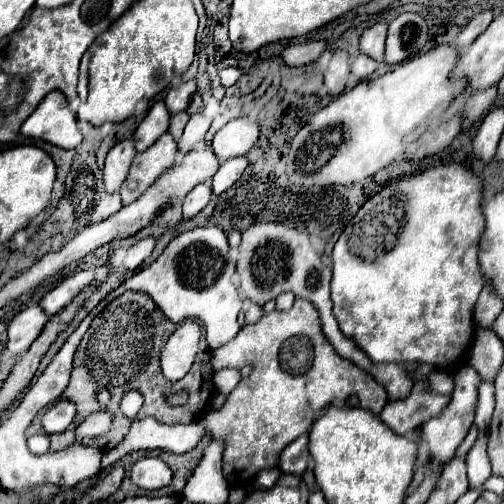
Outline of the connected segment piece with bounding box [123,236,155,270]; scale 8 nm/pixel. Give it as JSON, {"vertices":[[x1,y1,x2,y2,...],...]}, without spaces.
{"vertices":[[145,236,143,240,135,242,129,250,127,250,127,256,125,256,125,268,129,270,135,270,145,258,149,258,149,254,153,252,155,248,155,238,153,236]]}

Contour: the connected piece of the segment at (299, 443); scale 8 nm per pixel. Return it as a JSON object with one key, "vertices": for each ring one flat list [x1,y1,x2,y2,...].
{"vertices":[[303,434,297,440,293,440,287,448,283,448,283,452,279,454,279,464,277,464,281,472,303,474,303,470,307,468,307,460,309,460,307,440,309,440,307,434]]}

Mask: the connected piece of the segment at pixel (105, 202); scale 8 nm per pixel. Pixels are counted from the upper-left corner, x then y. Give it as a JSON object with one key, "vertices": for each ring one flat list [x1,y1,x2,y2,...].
{"vertices":[[105,194,105,196,99,200,99,204,95,206,95,212,91,214,91,222,101,222,101,220,109,218,111,214,119,212,119,208,121,208,121,198,119,198,119,194]]}

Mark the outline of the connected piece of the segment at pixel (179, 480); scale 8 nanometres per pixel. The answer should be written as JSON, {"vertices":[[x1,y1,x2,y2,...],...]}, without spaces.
{"vertices":[[205,436,193,450,189,450,189,452,185,452,185,454,181,454,181,456,171,454,171,452,135,452,135,454,133,454,133,462,135,462,137,458,145,456,145,454,147,454,147,456,157,456,157,458,161,458,161,460,173,470,173,480,171,480,171,484,169,484,167,488,161,488,161,490,153,492,153,496,181,494,187,478,193,474,195,466,197,466,199,460,203,458,203,452,205,452,205,448,207,448,209,442,211,442,211,438]]}

